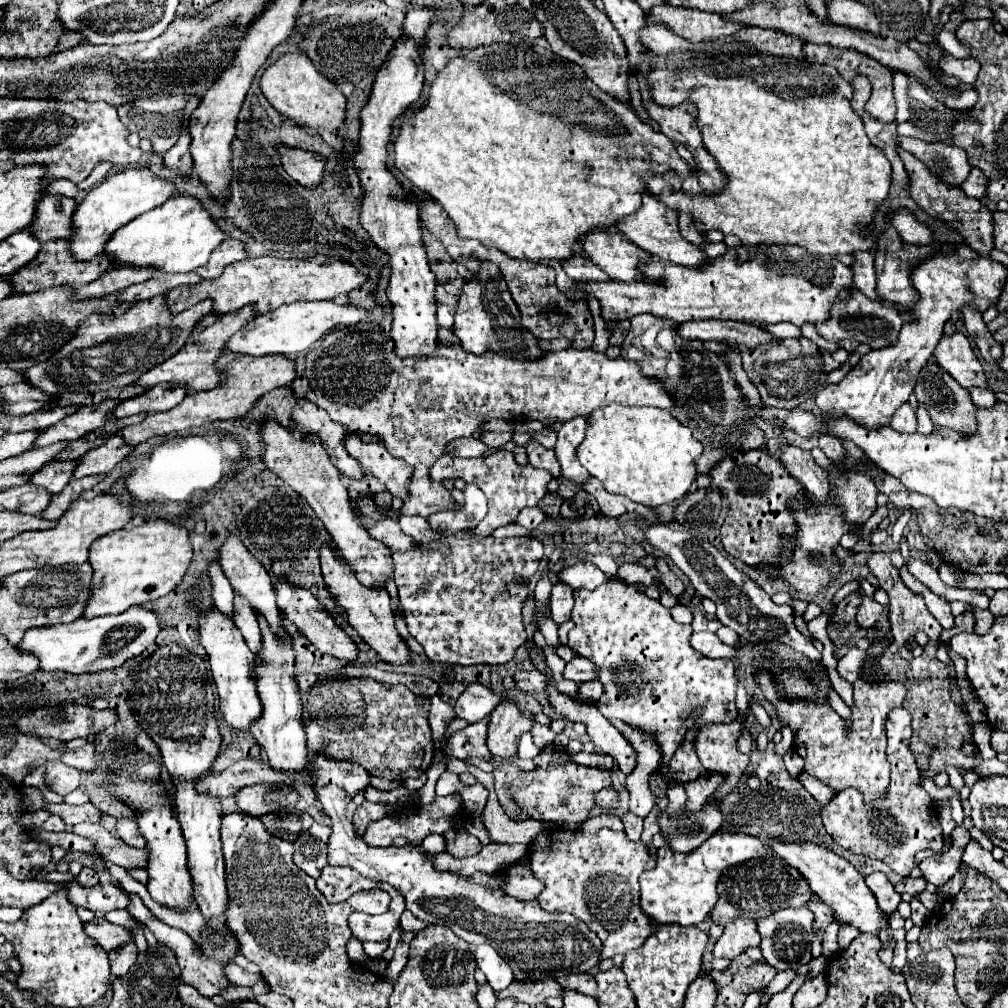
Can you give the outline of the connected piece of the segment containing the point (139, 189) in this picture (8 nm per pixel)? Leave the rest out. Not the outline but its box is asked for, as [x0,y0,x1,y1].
[71,166,177,260]

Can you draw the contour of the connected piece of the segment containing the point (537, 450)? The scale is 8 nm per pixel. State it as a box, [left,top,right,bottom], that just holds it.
[525,440,561,478]

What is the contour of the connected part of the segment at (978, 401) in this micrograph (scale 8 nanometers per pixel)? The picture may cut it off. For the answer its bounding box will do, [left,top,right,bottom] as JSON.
[971,390,997,410]

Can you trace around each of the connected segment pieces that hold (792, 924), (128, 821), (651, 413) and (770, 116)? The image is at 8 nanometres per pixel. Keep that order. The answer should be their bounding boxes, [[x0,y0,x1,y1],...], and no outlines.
[[757,906,813,970],[117,818,147,848],[577,404,703,506],[645,46,891,258]]

